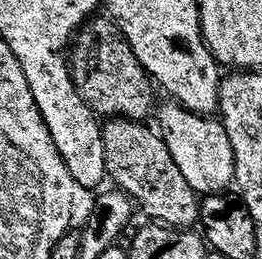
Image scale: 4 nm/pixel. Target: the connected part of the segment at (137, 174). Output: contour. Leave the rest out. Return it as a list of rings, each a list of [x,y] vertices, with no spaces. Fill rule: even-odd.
[[[107,118],[100,125],[101,144],[105,148],[106,177],[112,178],[114,185],[131,198],[139,210],[148,214],[148,219],[156,223],[176,228],[191,228],[199,221],[199,203],[193,188],[189,188],[189,180],[181,176],[181,168],[173,164],[173,156],[169,156],[169,148],[165,148],[165,140],[158,129],[147,127],[148,123],[134,118]]]

